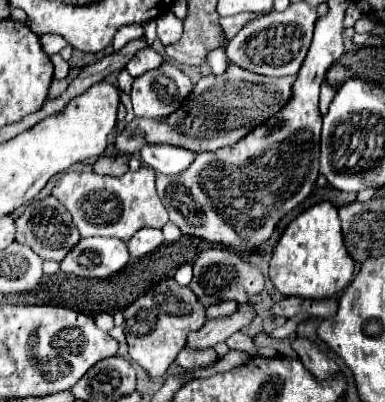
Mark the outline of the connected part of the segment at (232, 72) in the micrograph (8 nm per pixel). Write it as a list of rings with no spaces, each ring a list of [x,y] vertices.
[[[230,63],[224,75],[202,77],[198,81],[198,85],[194,87],[194,91],[190,93],[190,97],[186,99],[186,103],[182,103],[182,107],[174,115],[170,115],[170,119],[162,119],[162,123],[152,121],[152,119],[130,121],[130,125],[116,137],[116,149],[124,155],[136,155],[138,147],[142,147],[142,143],[148,141],[148,143],[178,145],[178,147],[184,147],[192,153],[218,151],[220,147],[226,147],[226,145],[242,139],[242,135],[246,135],[246,131],[252,131],[252,127],[262,123],[262,119],[270,119],[270,115],[278,113],[282,109],[282,105],[286,103],[286,99],[290,99],[292,83],[294,83],[294,75],[292,77],[262,77],[262,75],[250,73],[250,71]]]

